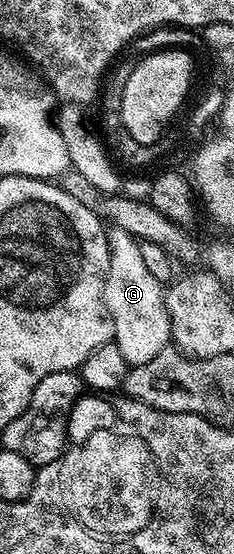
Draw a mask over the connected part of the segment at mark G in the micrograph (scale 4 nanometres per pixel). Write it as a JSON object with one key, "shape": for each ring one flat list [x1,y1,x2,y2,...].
{"shape":[[123,238,120,244,111,244,103,301,111,316,113,342,121,350,128,366,149,362,149,358,161,354,161,350,172,343,167,301,161,291,161,283,149,274,138,243]]}

